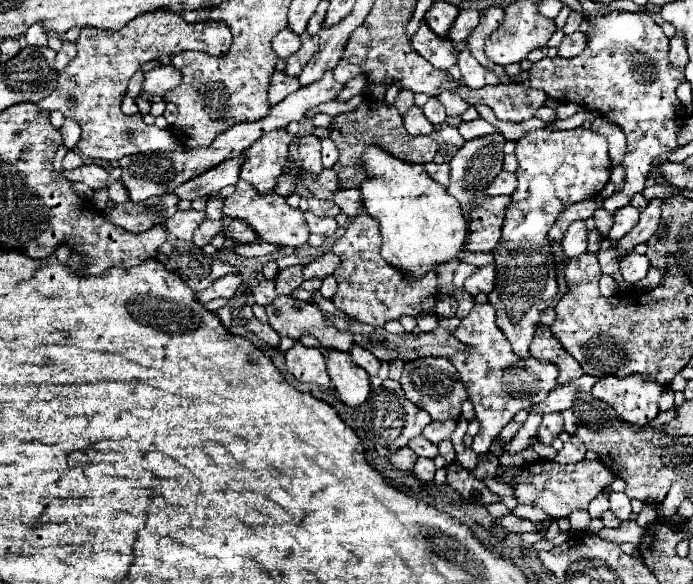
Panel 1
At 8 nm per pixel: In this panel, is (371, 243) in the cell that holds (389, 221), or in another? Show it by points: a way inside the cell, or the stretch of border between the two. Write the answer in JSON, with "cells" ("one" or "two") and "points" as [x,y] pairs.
{"cells":"two","points":[[367,213],[372,219],[377,219],[377,222],[379,222],[382,236],[380,253],[383,260],[402,270],[409,283]]}

